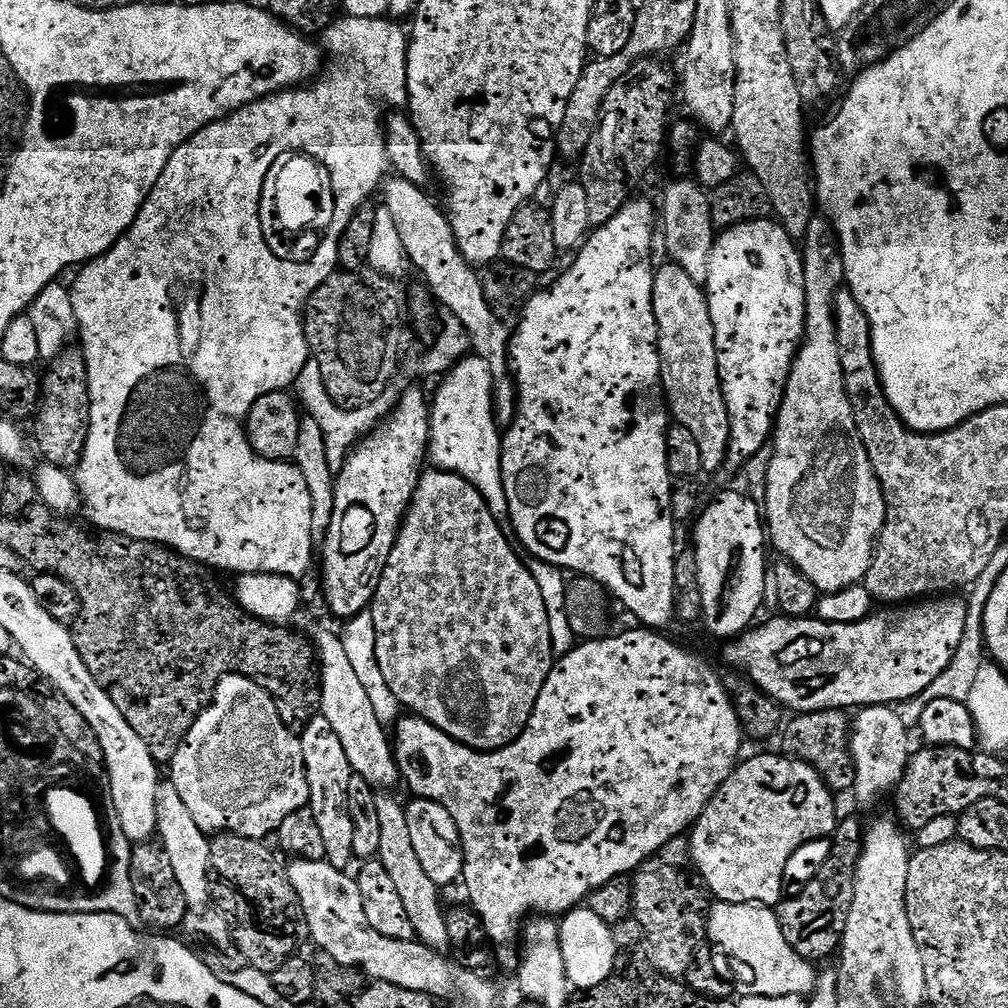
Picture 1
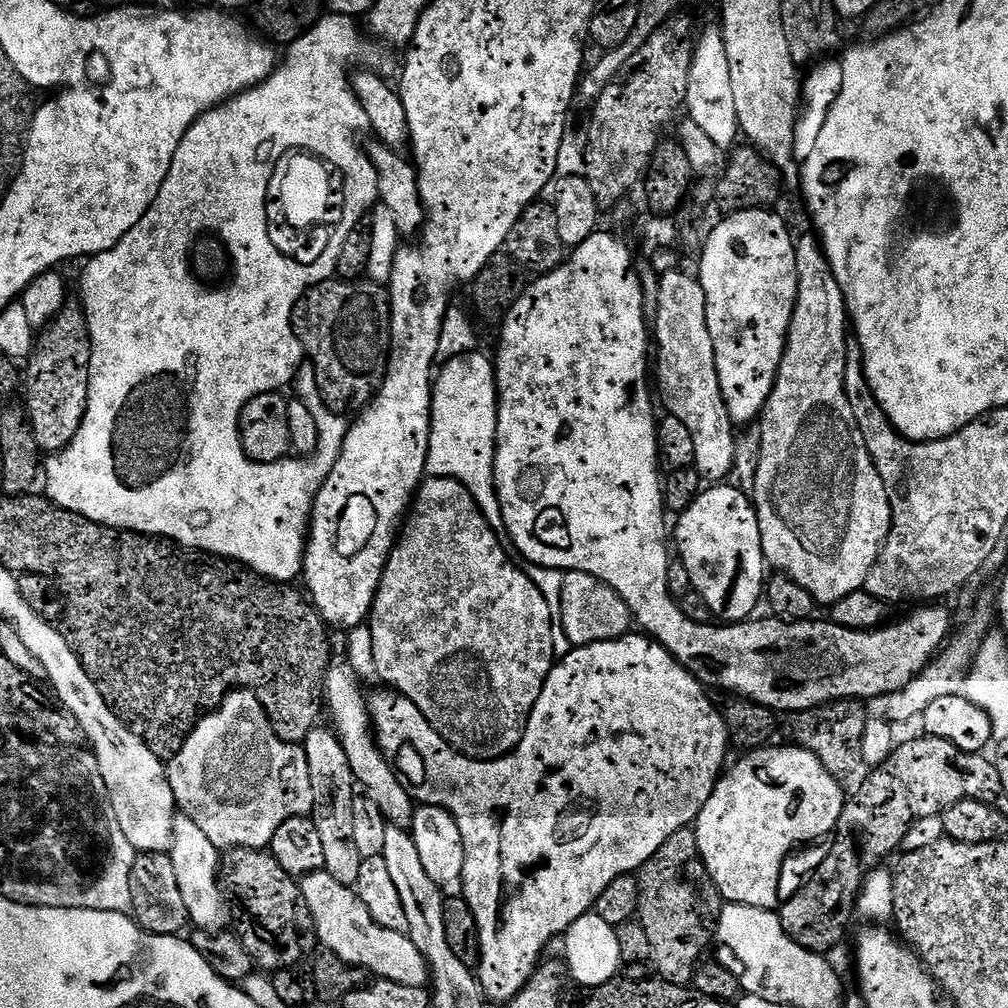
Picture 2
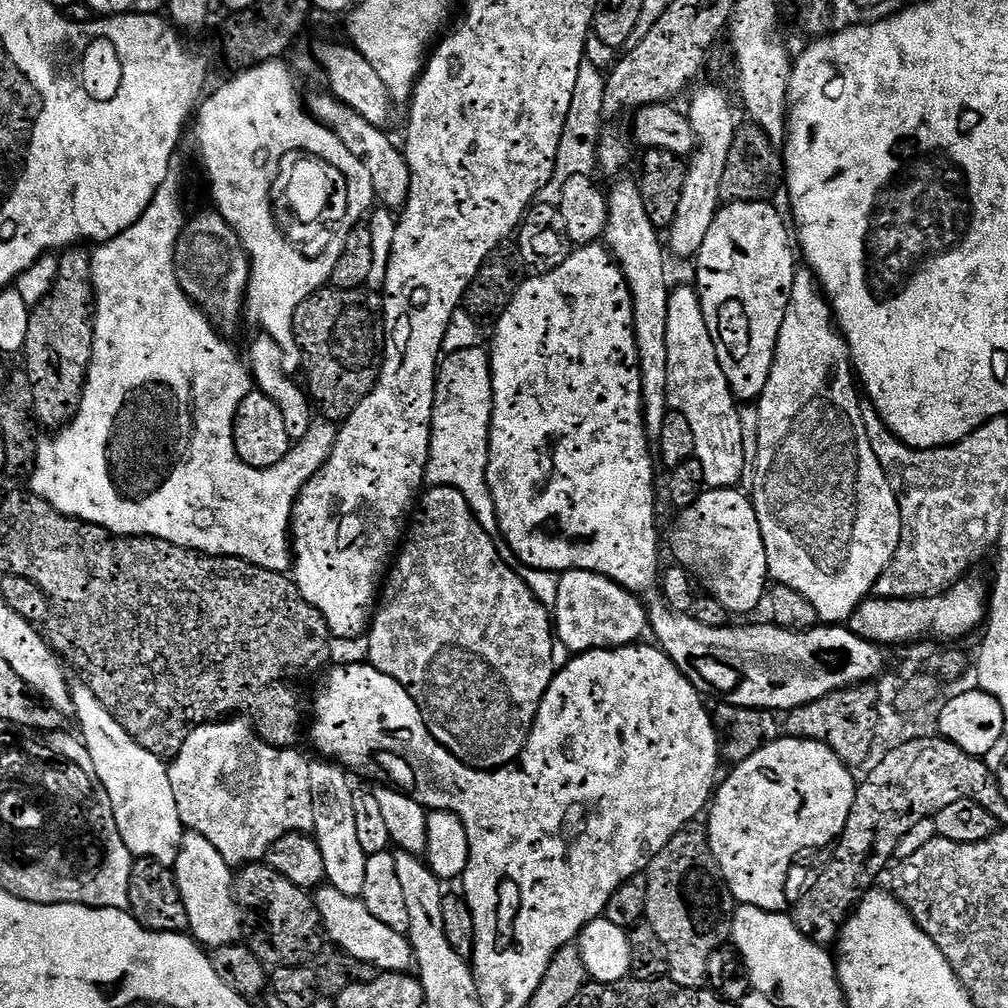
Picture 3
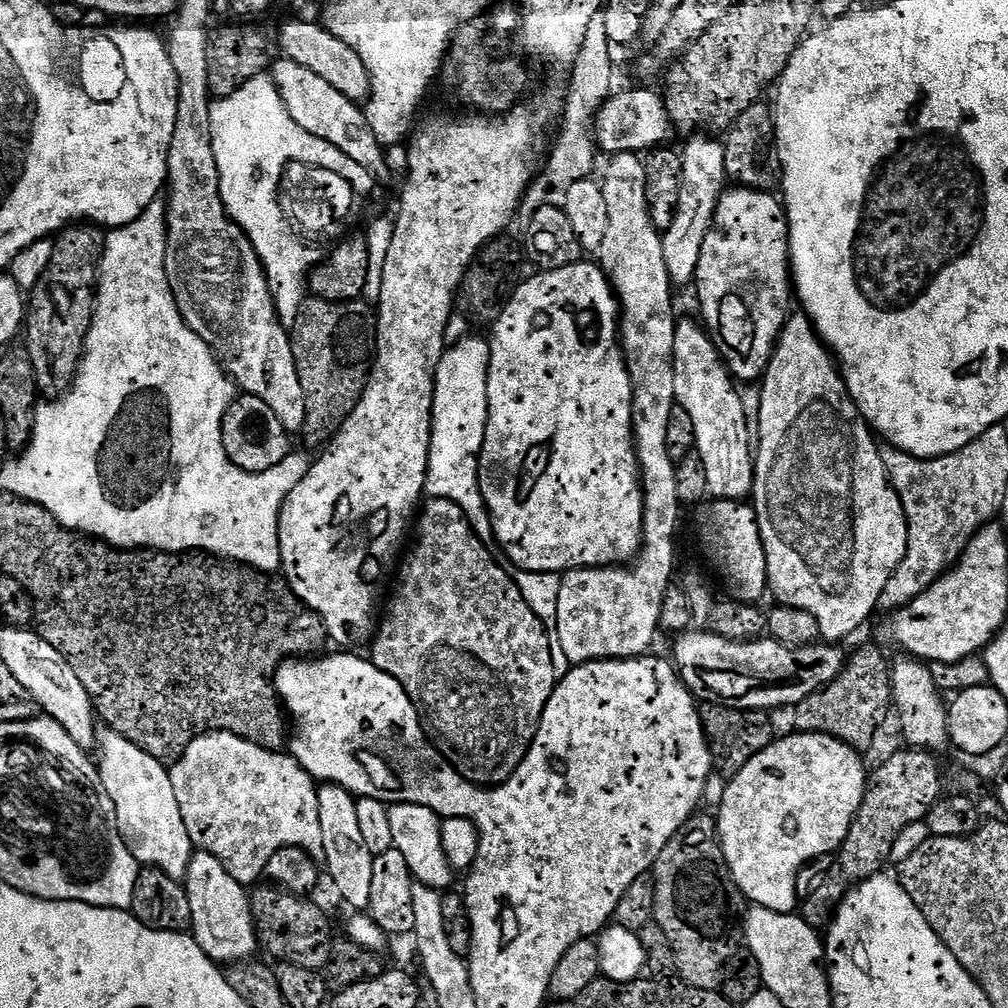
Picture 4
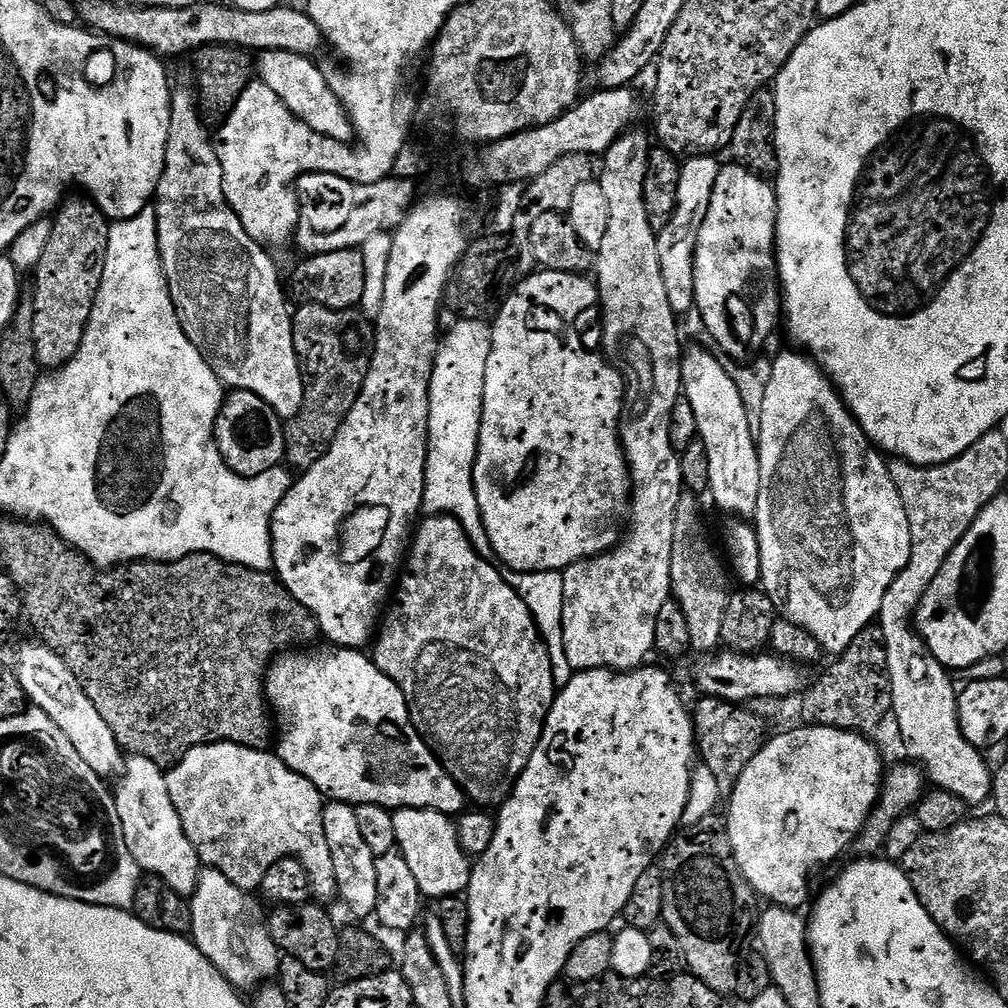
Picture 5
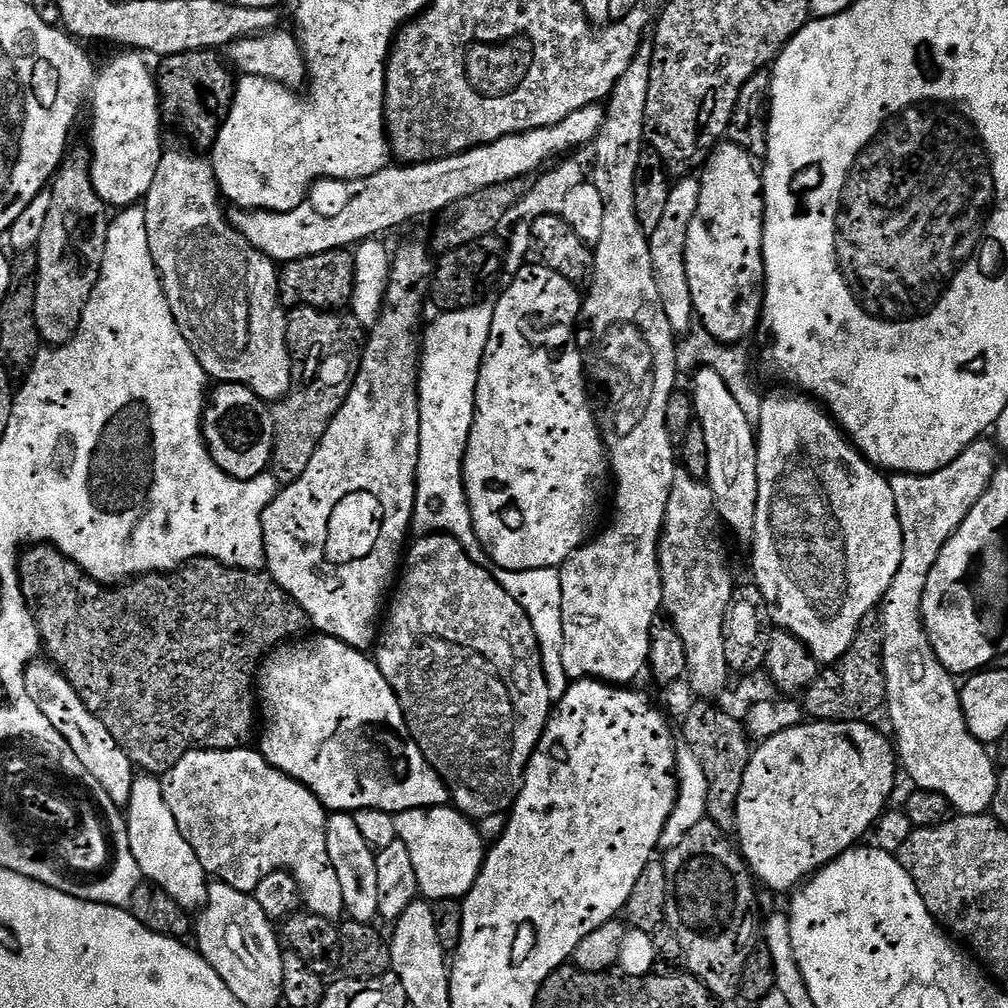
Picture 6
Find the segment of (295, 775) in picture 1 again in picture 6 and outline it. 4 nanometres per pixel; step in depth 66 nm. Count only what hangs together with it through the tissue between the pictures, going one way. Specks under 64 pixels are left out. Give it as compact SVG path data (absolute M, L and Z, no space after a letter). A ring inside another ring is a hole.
M247 747L226 750L225 752L209 752L207 750L187 752L170 771L163 773L162 783L166 806L170 806L170 814L174 814L174 822L178 822L178 830L182 830L182 834L186 838L186 842L190 842L194 854L198 854L198 862L202 862L205 872L213 881L226 886L234 886L234 890L239 892L252 894L255 893L258 882L262 882L262 878L266 878L271 872L288 872L296 878L298 886L302 890L304 908L312 915L321 916L333 922L339 921L345 915L342 886L338 883L338 873L334 870L334 862L330 862L330 850L326 846L329 813L319 798L305 784L299 784L296 780L291 780L286 773L278 771L259 750Z

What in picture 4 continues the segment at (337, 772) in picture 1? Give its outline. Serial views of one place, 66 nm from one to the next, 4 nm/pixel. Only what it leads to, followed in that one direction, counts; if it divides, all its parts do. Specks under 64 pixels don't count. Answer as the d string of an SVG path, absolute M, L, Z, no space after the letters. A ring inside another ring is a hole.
M324 784L318 791L318 822L322 822L323 863L326 865L327 879L328 876L332 879L337 894L352 910L364 910L370 902L370 881L374 866L372 851L366 846L358 827L356 802L357 797L337 784Z

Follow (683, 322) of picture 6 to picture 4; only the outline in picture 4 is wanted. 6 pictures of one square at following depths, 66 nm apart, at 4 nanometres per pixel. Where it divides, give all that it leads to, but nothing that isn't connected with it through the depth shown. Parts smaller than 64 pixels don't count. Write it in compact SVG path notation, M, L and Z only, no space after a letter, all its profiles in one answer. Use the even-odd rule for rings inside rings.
M696 134L685 148L682 148L682 190L678 198L678 210L674 222L662 232L662 258L666 260L666 270L673 285L691 285L696 278L698 258L702 254L702 242L712 228L712 219L720 201L720 195L726 191L726 162L724 146L718 139L711 140L711 135Z

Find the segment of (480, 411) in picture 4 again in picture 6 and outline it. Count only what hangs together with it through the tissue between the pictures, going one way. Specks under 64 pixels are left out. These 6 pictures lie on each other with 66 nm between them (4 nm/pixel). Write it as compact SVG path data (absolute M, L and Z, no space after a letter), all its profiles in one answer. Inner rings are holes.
M481 302L461 312L437 315L437 320L429 328L427 325L423 329L420 357L420 453L416 471L416 505L412 511L412 528L420 534L443 532L446 536L452 536L477 562L483 561L486 553L476 536L466 498L464 455L476 413L476 387L480 367L484 361L486 342L492 329L492 309L491 303Z

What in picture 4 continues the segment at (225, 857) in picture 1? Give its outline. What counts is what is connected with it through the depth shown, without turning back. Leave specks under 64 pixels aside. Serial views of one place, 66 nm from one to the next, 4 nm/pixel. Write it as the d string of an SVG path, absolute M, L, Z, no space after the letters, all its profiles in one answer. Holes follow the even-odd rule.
M267 886L251 889L252 917L259 947L273 956L271 959L285 964L297 964L317 970L323 969L332 953L332 924L328 916L312 898L296 896L282 888Z

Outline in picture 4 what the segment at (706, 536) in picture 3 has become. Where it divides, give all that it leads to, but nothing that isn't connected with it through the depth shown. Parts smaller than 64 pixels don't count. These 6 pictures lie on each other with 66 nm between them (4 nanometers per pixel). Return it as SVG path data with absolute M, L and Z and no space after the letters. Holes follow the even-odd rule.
M709 499L696 516L696 532L700 535L700 548L704 556L716 567L731 595L737 600L760 602L768 588L766 550L758 526L756 509L744 500Z

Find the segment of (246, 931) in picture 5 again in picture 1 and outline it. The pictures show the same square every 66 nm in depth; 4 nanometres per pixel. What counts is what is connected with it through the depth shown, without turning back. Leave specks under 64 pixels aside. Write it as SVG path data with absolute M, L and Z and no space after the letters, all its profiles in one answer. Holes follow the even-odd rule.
M170 782L160 785L160 801L156 807L156 831L159 843L164 845L166 854L170 854L170 863L174 865L174 875L182 885L182 894L186 894L189 909L200 910L209 903L208 868L210 867L210 840L204 831L190 818L186 802L178 798L175 786Z

